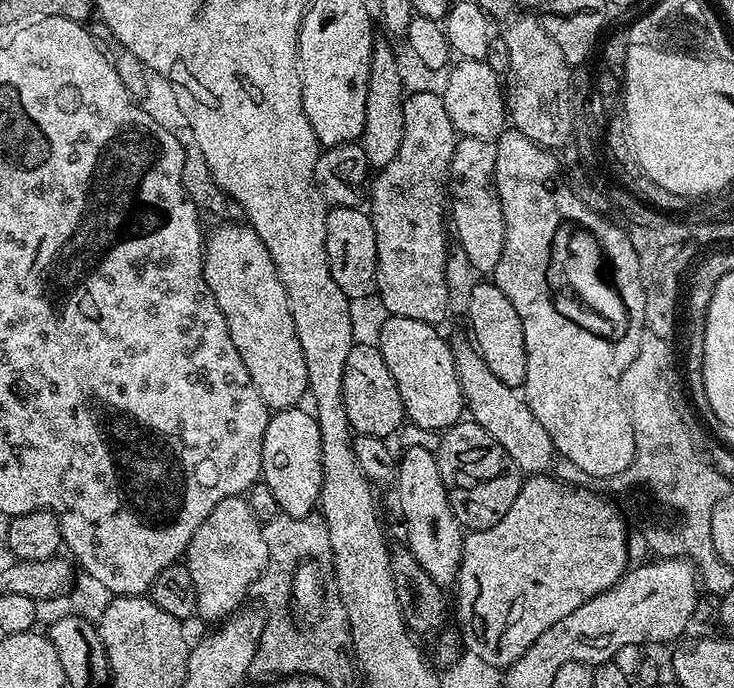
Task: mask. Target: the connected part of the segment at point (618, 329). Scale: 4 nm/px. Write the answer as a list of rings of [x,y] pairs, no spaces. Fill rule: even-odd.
[[[505,130],[502,135],[497,136],[495,141],[496,157],[494,158],[494,178],[496,179],[496,193],[498,198],[502,202],[502,218],[506,222],[506,242],[502,246],[502,258],[498,258],[498,266],[494,273],[494,283],[498,286],[498,290],[502,290],[502,294],[506,294],[506,298],[510,298],[511,304],[514,306],[514,310],[518,310],[518,318],[522,318],[522,324],[528,324],[528,333],[526,333],[526,378],[524,379],[524,387],[522,389],[522,395],[526,403],[530,406],[530,410],[534,414],[534,418],[538,418],[538,422],[542,422],[542,426],[546,426],[546,434],[550,434],[552,439],[553,449],[557,453],[560,452],[577,468],[580,472],[585,472],[588,476],[621,476],[623,477],[627,473],[628,467],[632,464],[634,458],[634,426],[630,422],[630,414],[628,413],[628,407],[624,405],[623,399],[620,394],[620,379],[622,374],[626,370],[626,366],[630,366],[630,362],[634,362],[634,354],[638,354],[638,346],[642,342],[642,338],[646,334],[646,330],[641,324],[624,324],[624,286],[628,286],[628,274],[632,276],[634,270],[636,270],[636,260],[633,256],[632,248],[628,247],[628,242],[632,238],[628,235],[627,231],[619,223],[611,224],[603,215],[603,211],[586,206],[580,201],[576,195],[573,194],[571,187],[566,183],[565,177],[562,175],[561,161],[558,159],[555,151],[544,148],[538,142],[534,142],[530,138],[526,138],[526,134],[517,132],[515,130]]]

